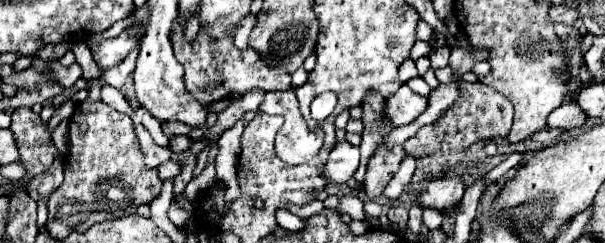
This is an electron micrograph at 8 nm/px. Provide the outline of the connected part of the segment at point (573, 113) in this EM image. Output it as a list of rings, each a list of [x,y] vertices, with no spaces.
[[[565,102],[561,104],[557,110],[553,110],[549,114],[549,128],[563,128],[563,130],[571,130],[571,128],[579,128],[583,126],[587,120],[585,112],[577,106],[577,102]]]

